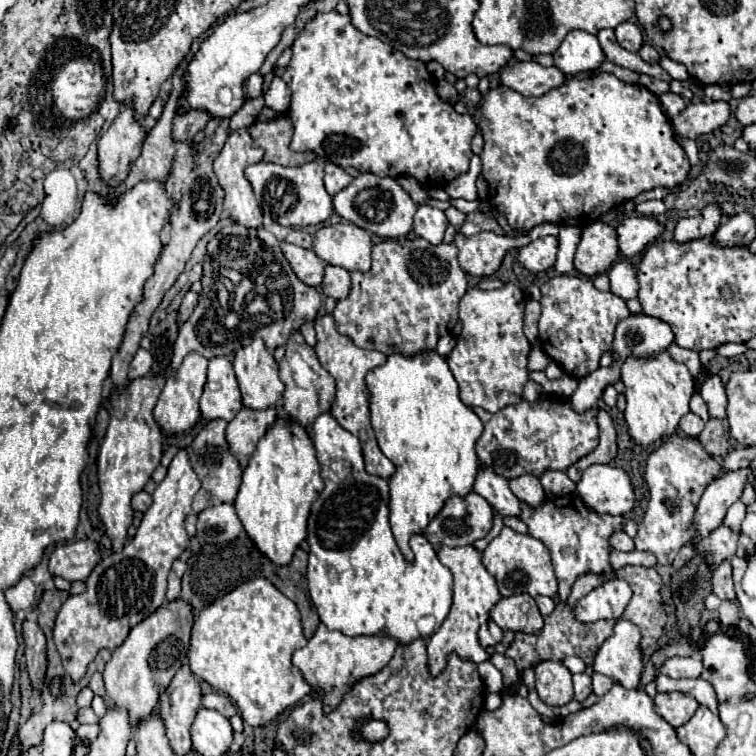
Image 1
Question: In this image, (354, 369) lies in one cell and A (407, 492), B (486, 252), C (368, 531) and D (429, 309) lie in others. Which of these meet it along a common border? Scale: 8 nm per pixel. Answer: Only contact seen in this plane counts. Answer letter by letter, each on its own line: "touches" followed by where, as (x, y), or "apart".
A: touches (370, 419)
B: apart
C: touches (360, 447)
D: touches (354, 341)

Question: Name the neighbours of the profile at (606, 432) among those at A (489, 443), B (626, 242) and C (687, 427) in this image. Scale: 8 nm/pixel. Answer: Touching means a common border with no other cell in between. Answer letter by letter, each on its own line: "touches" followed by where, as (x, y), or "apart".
A: touches (597, 441)
B: apart
C: apart

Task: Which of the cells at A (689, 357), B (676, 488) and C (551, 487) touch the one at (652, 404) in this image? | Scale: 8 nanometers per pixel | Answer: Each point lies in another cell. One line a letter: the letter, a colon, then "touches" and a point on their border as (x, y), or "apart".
A: touches (680, 363)
B: touches (666, 436)
C: apart

